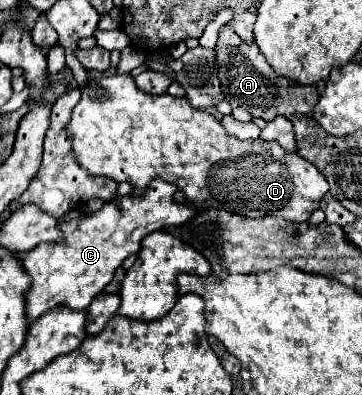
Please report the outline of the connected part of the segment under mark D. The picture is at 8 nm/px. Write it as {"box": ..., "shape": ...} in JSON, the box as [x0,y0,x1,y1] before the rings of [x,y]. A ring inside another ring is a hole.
{"box":[67,74,329,222],"shape":[[[131,74],[91,78],[79,92],[81,100],[73,108],[71,122],[67,124],[75,160],[93,176],[131,182],[135,186],[133,194],[139,194],[153,178],[161,178],[175,184],[179,190],[187,190],[187,200],[195,202],[197,210],[213,206],[247,218],[281,216],[287,222],[307,222],[311,212],[319,208],[321,198],[329,192],[323,174],[297,152],[285,152],[279,144],[261,138],[239,140],[227,136],[225,128],[209,112],[193,108],[185,98],[173,98],[169,94],[151,96],[137,88]]]}

